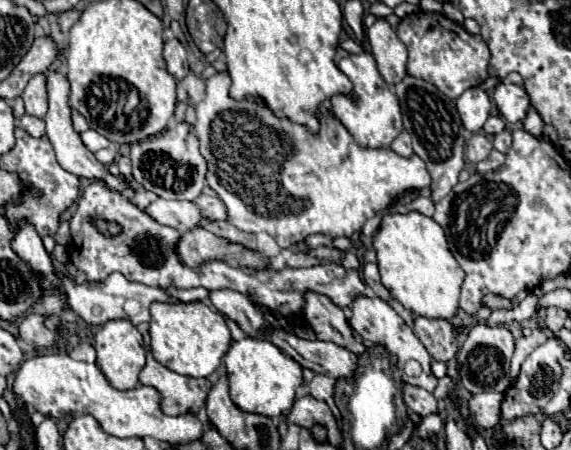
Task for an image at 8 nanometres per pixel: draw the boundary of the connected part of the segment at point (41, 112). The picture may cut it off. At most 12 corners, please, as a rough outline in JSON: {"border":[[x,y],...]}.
{"border":[[45,76],[29,80],[23,96],[29,116],[45,118]]}

